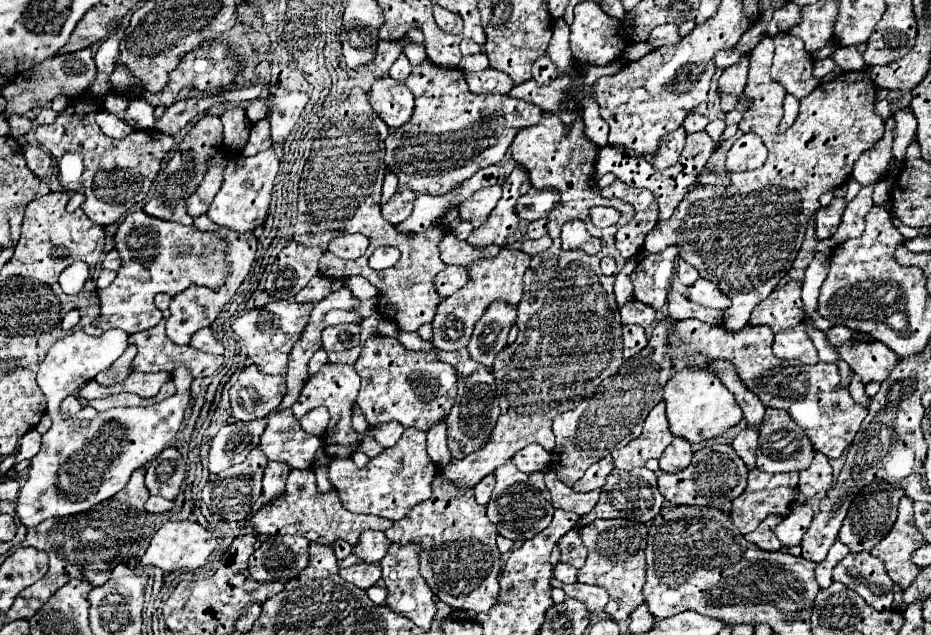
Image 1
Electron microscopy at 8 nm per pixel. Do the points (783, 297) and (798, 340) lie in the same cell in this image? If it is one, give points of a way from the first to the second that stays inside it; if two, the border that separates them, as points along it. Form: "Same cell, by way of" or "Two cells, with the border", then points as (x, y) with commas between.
Two cells, with the border (775, 335), (778, 335), (779, 333), (781, 333), (781, 331), (784, 330), (794, 329), (796, 328), (796, 326), (798, 326), (798, 324), (803, 323)

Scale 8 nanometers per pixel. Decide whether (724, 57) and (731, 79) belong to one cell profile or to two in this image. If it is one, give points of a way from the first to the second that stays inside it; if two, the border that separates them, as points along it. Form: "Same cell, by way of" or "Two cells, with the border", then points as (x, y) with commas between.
Two cells, with the border (724, 68), (737, 64), (740, 61), (740, 58), (742, 57), (742, 53)

